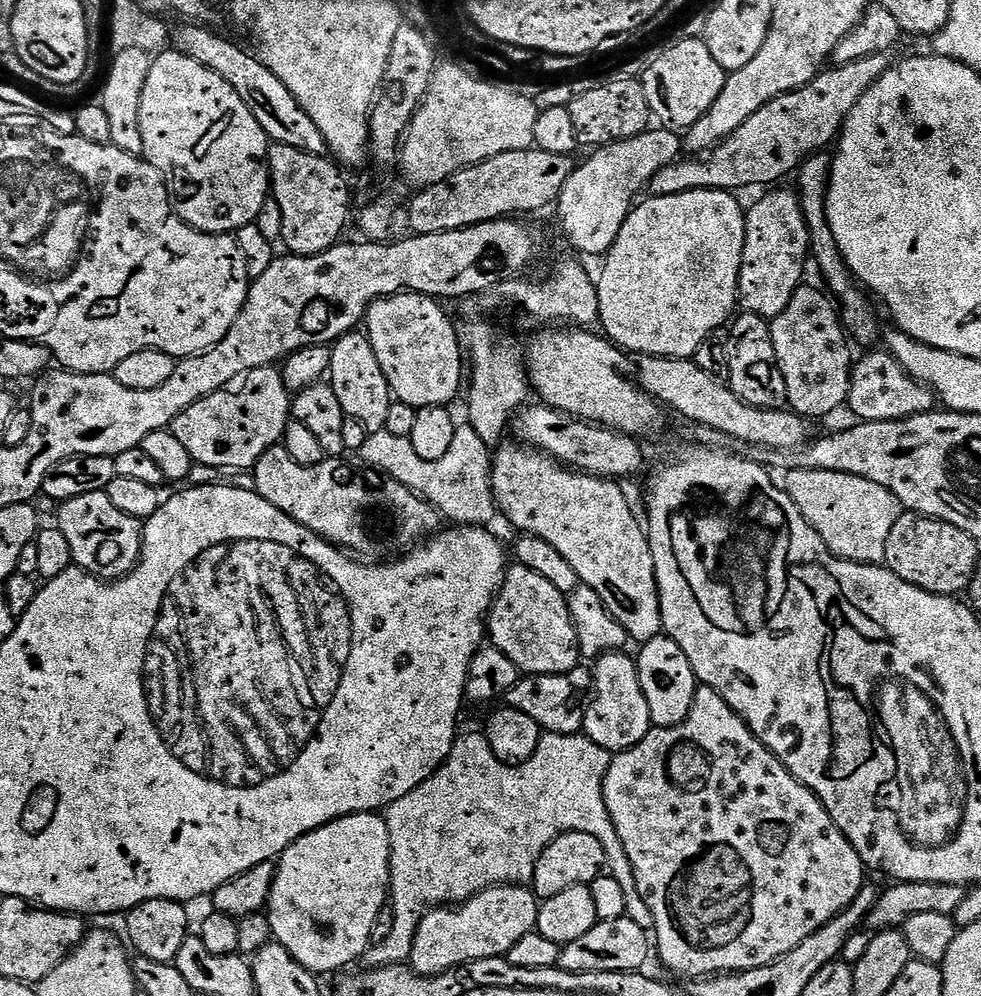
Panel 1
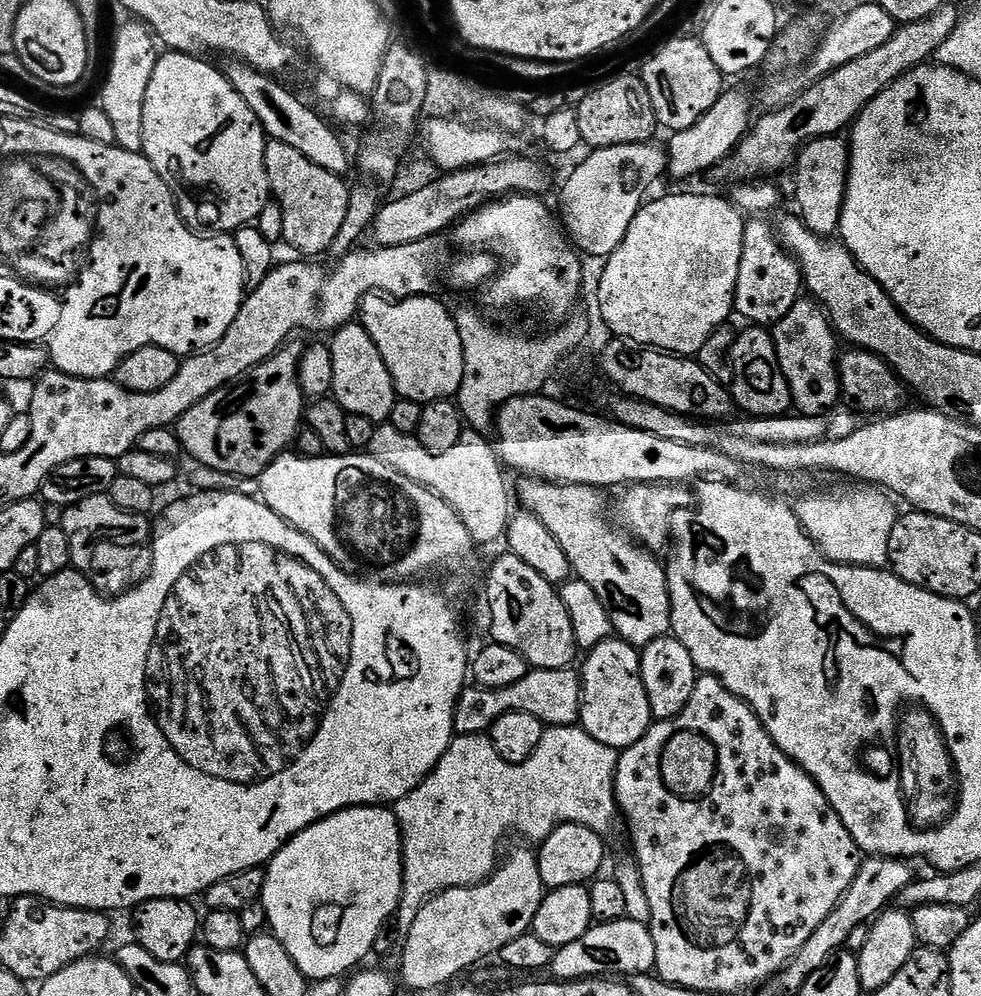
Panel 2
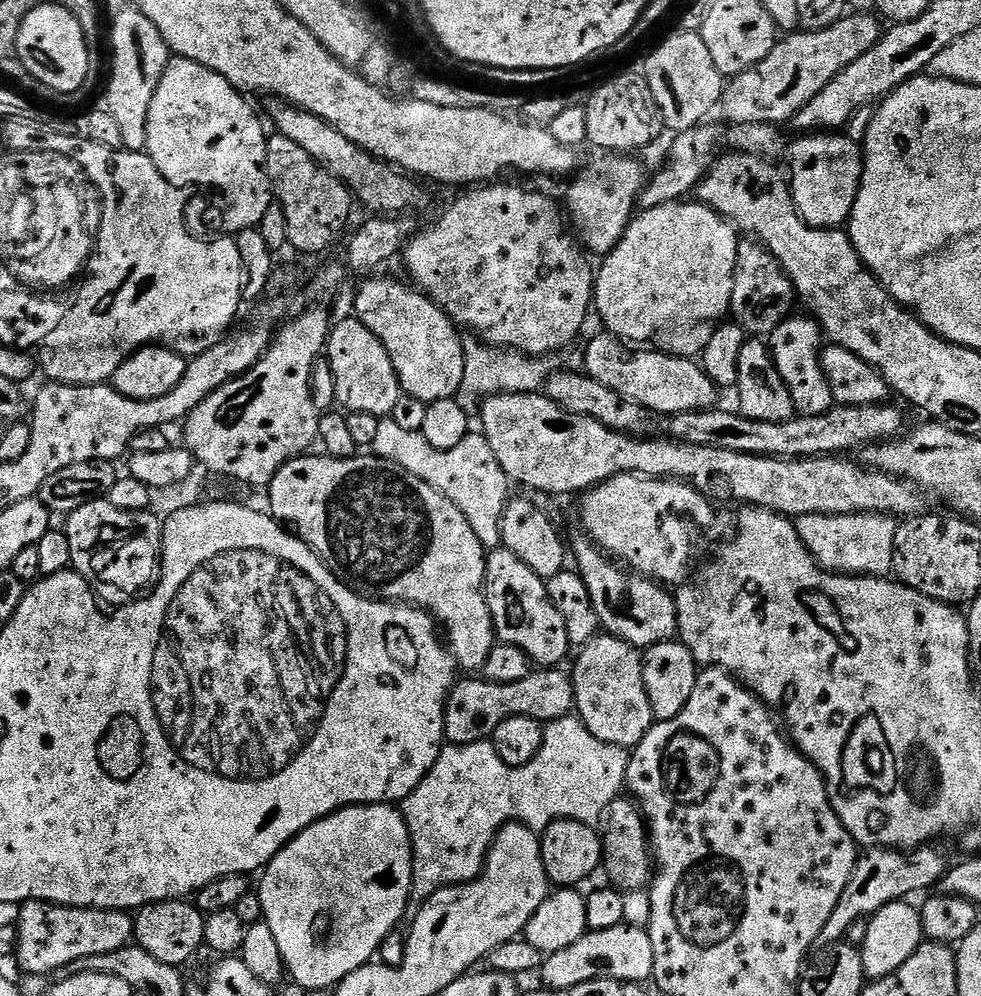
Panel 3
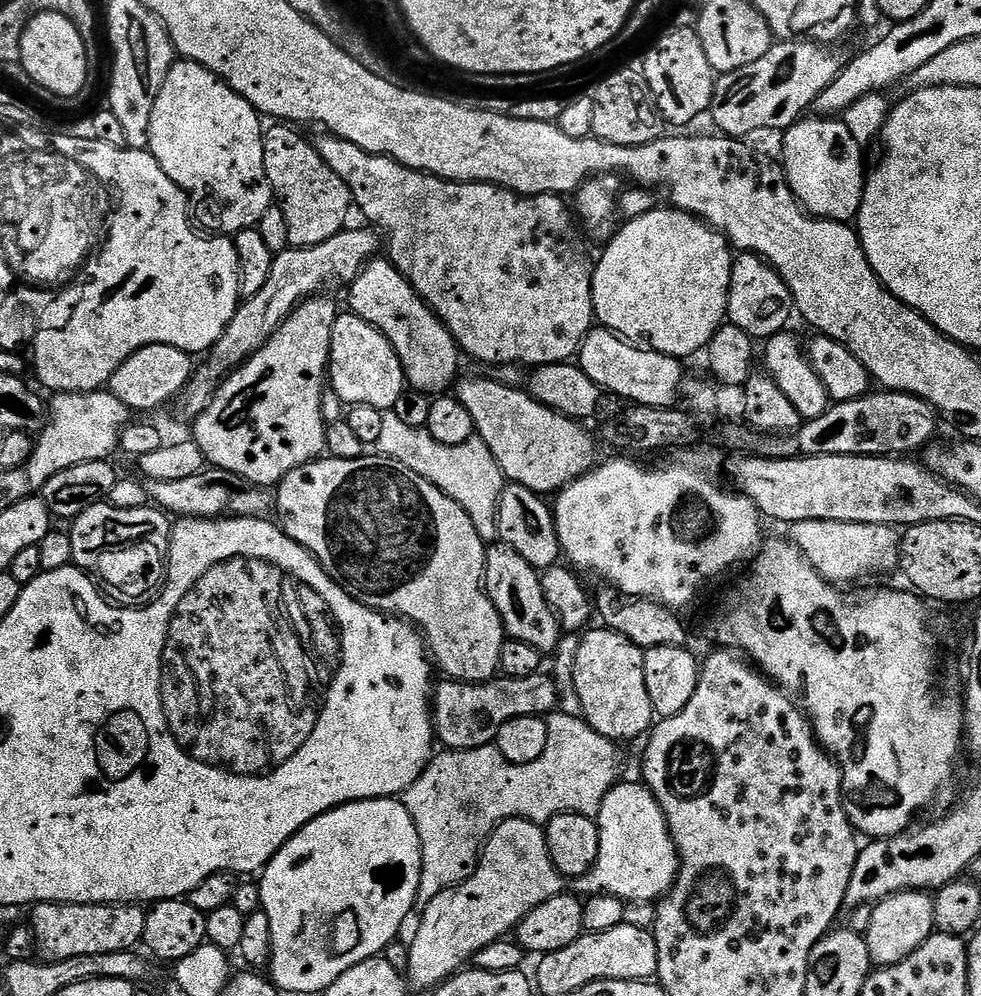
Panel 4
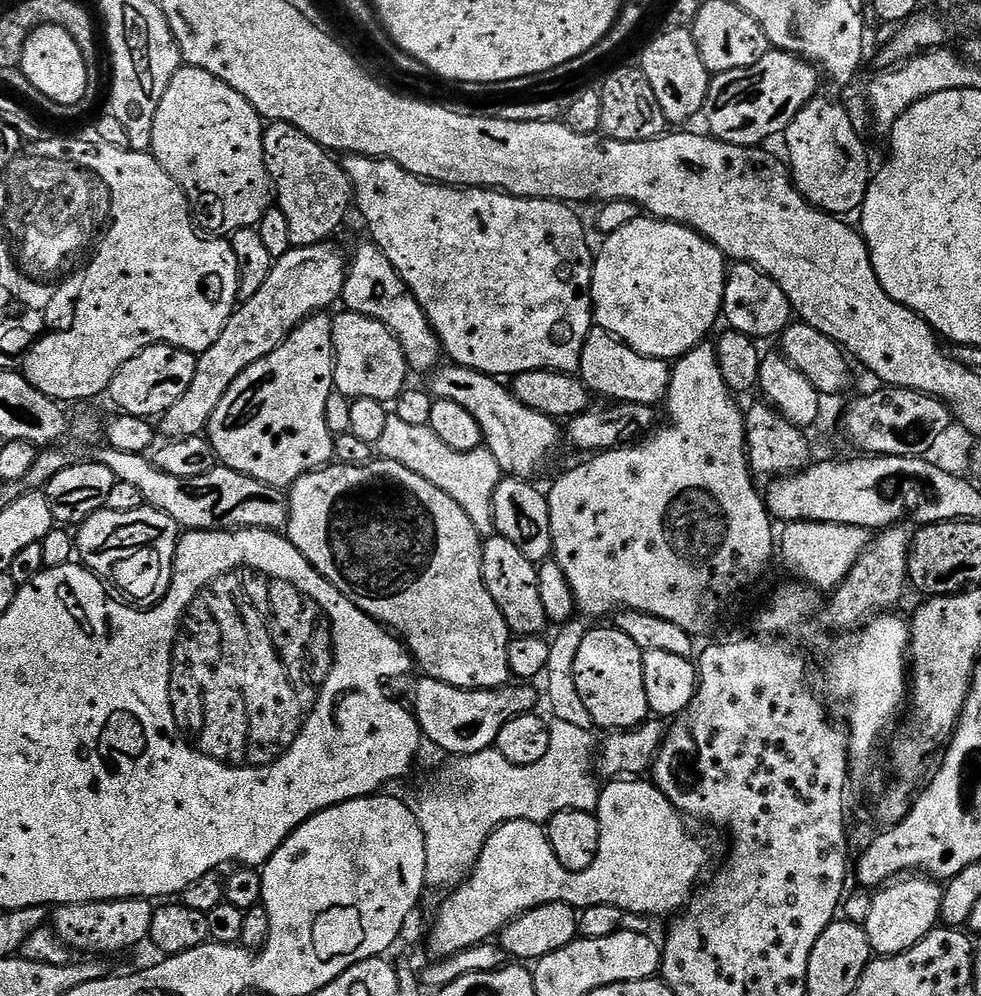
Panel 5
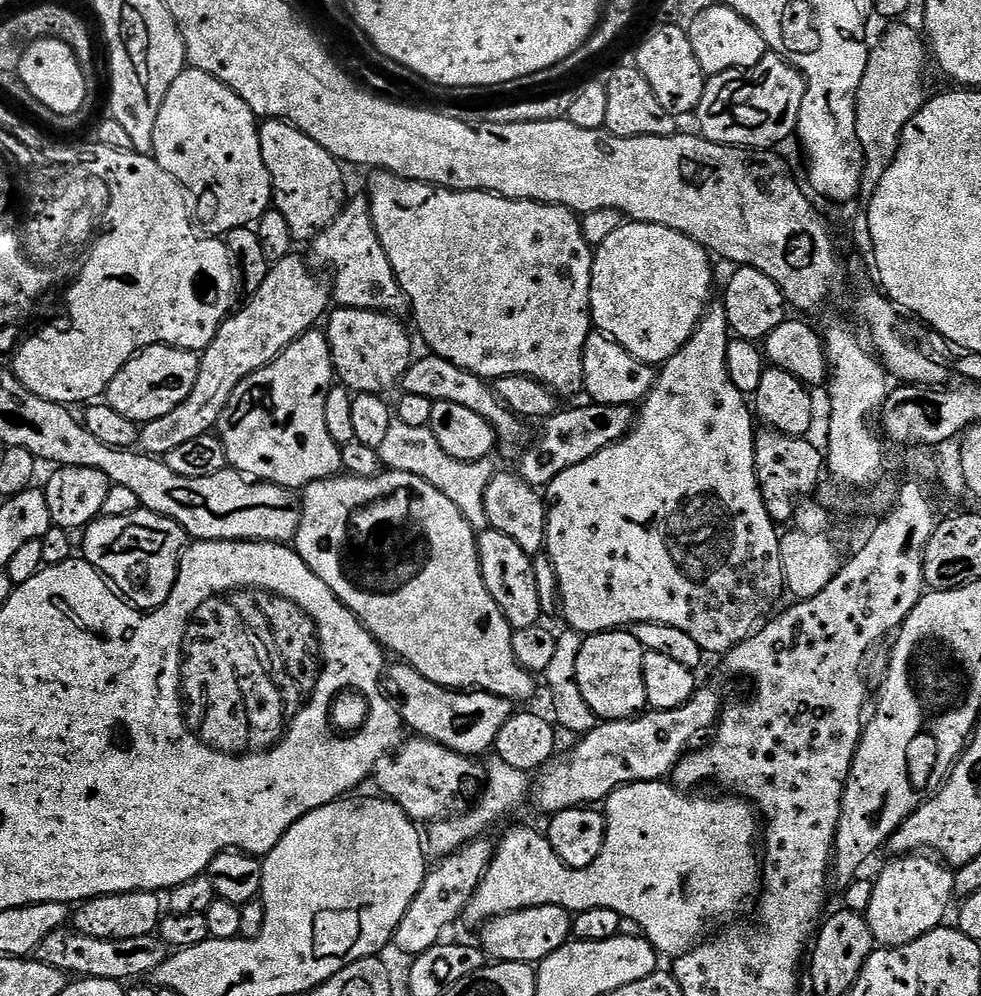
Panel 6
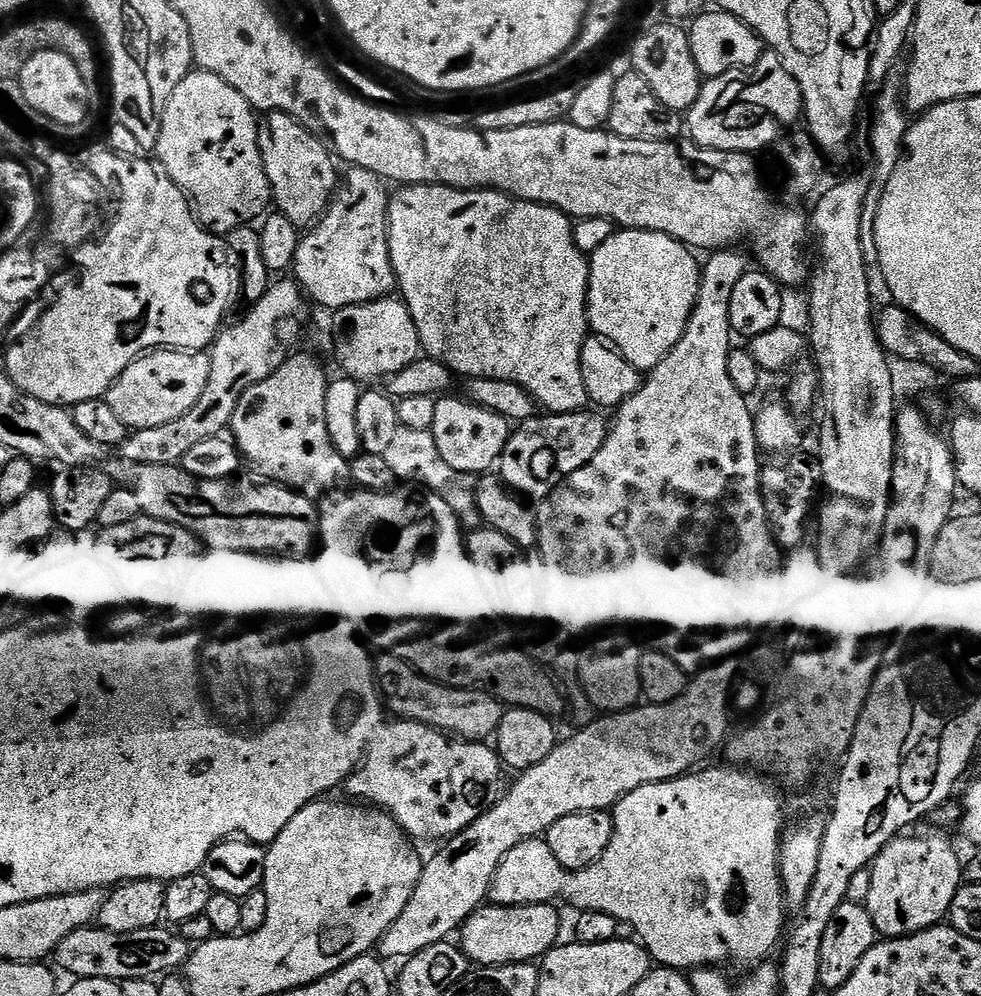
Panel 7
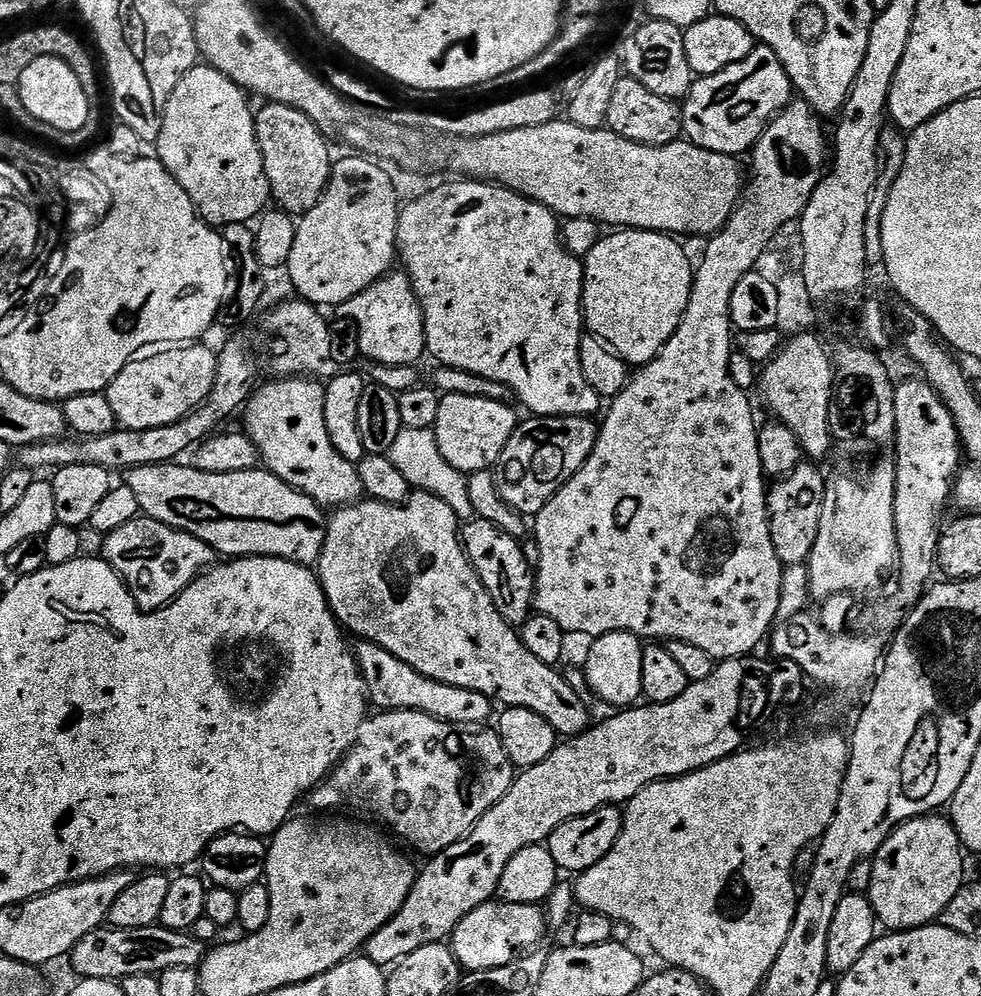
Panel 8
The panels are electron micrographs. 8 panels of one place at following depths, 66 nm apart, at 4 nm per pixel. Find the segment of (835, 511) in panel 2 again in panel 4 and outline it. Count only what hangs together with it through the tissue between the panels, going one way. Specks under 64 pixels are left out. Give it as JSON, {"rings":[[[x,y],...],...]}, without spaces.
{"rings":[[[807,520],[790,526],[791,543],[818,570],[823,580],[837,586],[848,586],[851,580],[867,572],[896,572],[900,567],[900,536],[890,524],[859,524],[858,522],[826,522]]]}

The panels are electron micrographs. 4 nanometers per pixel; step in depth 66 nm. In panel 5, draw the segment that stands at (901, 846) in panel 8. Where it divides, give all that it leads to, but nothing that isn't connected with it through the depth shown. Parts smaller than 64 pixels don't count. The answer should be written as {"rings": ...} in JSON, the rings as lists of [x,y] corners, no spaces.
{"rings":[[[923,874],[897,879],[879,889],[872,897],[870,918],[866,918],[862,926],[873,953],[877,957],[902,954],[910,950],[910,946],[922,942],[940,920],[943,893],[943,887],[937,881]]]}

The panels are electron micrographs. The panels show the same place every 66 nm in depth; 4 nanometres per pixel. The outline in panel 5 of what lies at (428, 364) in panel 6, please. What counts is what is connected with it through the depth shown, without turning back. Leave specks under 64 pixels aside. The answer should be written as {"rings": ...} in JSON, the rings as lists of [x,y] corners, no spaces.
{"rings":[[[445,363],[437,367],[427,377],[427,391],[437,400],[458,402],[474,417],[474,422],[484,435],[483,447],[498,458],[501,473],[512,478],[528,478],[548,460],[548,455],[562,444],[562,428],[557,421],[538,410],[530,410],[530,406],[522,406],[518,398],[507,387],[504,388],[495,376],[487,376],[484,372],[463,368],[461,364]]]}

